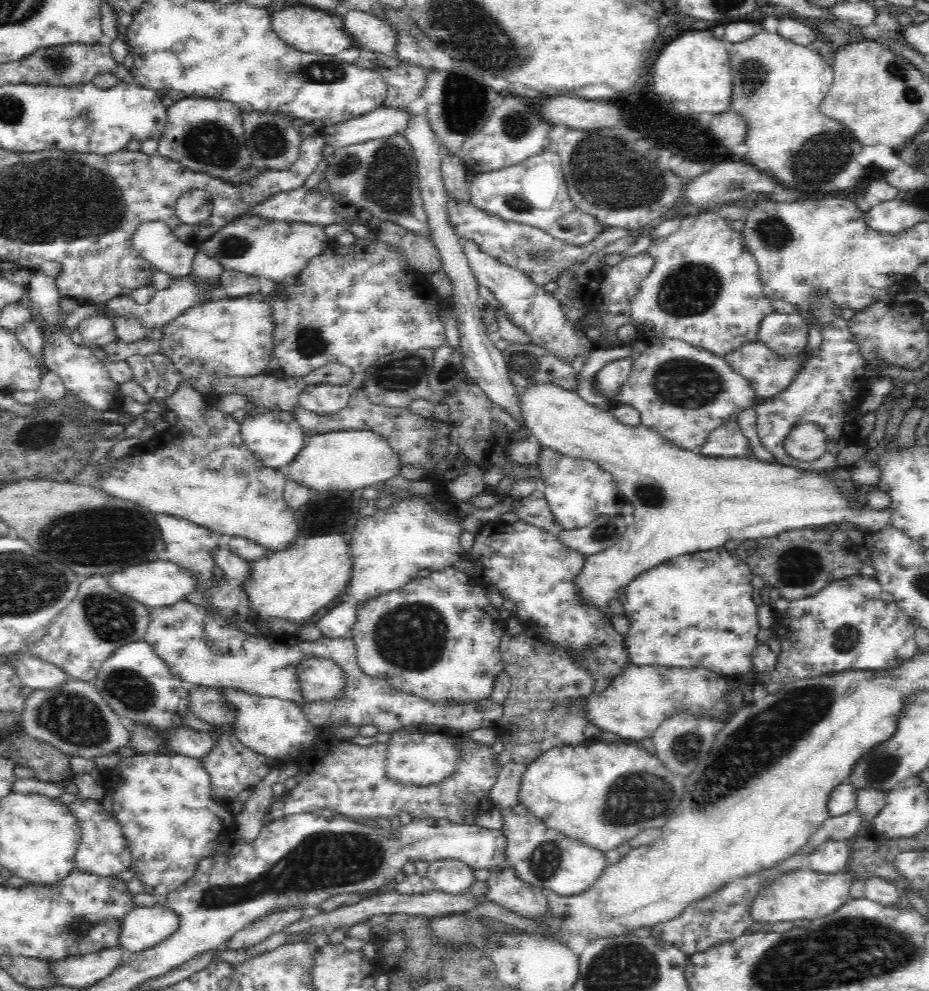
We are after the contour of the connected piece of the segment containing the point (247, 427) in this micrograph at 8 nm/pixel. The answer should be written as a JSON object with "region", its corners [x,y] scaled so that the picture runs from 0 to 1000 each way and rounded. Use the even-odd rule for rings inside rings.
{"region":[[[288,414],[286,417],[268,417],[259,430],[259,441],[268,456],[291,473],[307,473],[312,470],[321,456],[328,449],[328,439],[323,429],[316,424],[313,416],[304,414]]]}

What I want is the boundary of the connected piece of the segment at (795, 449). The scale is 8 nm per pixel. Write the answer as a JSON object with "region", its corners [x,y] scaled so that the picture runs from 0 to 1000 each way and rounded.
{"region":[[[863,426],[853,432],[853,436],[845,444],[845,454],[848,461],[859,467],[881,465],[889,457],[887,437],[878,428]]]}

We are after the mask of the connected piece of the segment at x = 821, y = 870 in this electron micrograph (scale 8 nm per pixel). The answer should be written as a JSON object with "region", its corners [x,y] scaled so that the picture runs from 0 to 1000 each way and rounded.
{"region":[[[889,850],[872,864],[872,876],[881,882],[913,880],[916,856],[914,850]]]}

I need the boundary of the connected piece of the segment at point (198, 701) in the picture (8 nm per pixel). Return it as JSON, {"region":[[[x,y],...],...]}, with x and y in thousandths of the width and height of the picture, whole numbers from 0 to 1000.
{"region":[[[210,692],[201,696],[202,718],[205,721],[234,733],[248,732],[251,728],[251,714],[238,703],[234,695],[222,692]]]}

